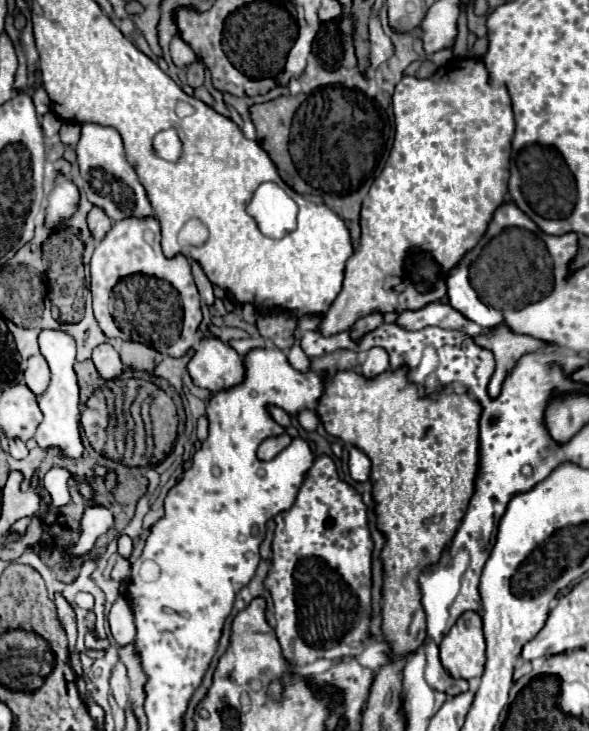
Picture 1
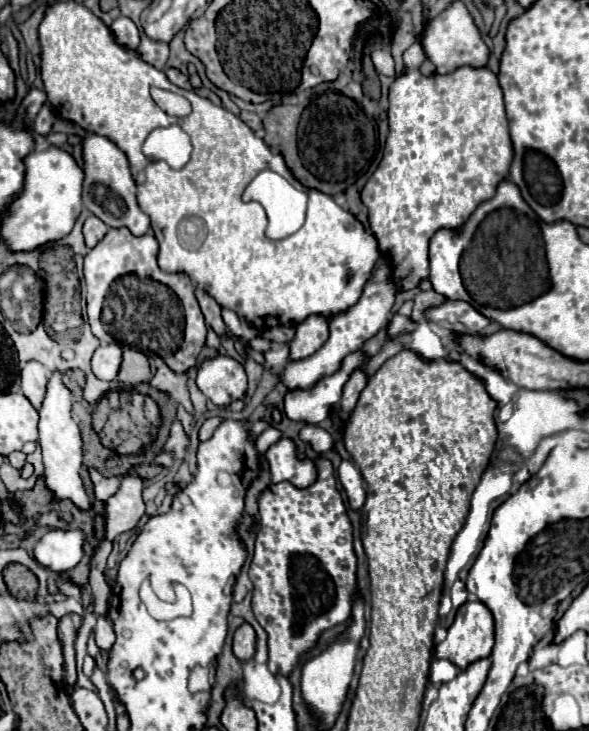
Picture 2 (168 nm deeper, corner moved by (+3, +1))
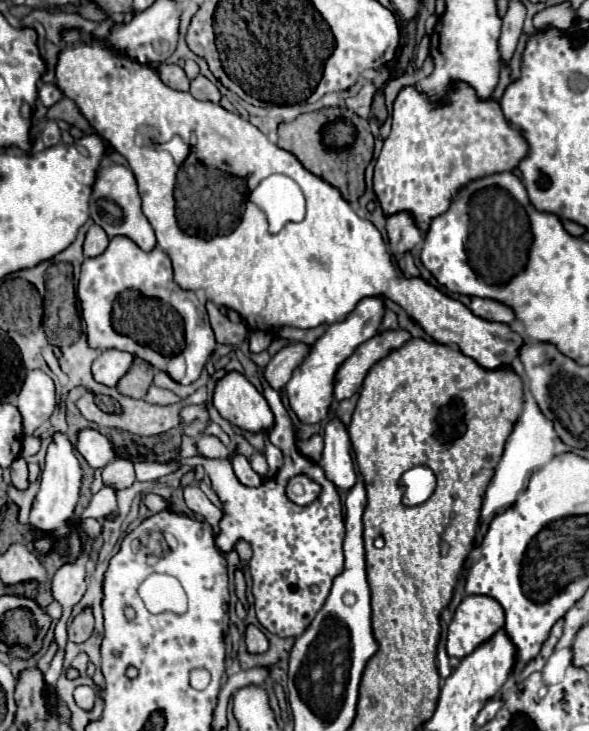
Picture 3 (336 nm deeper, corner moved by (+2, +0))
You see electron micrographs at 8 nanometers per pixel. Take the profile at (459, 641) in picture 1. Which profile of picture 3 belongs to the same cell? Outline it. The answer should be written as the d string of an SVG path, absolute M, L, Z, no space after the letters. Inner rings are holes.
M466 595L448 627L446 651L450 657L464 659L502 627L504 611L500 603L486 595Z

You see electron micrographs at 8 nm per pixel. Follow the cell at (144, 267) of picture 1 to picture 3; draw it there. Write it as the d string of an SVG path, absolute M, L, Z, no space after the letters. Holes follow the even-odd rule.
M122 235L112 237L110 245L102 255L84 259L80 281L78 281L78 299L80 299L80 309L82 309L80 315L86 323L90 347L102 351L112 348L127 351L162 371L168 371L168 363L172 357L182 355L186 361L186 375L182 377L182 385L190 385L200 377L202 367L206 365L208 357L216 347L216 339L212 335L212 327L208 323L204 305L198 301L198 297L192 291L184 291L174 283L170 259L160 247L154 247L152 251L146 253L128 237Z

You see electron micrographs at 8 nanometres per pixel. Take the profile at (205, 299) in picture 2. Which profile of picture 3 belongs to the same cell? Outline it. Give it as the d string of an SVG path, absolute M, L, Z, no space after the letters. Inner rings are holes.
M208 301L206 303L208 309L208 317L210 317L210 325L214 329L216 341L222 345L240 345L246 337L248 337L248 329L244 323L232 323L226 315L220 313L220 309Z

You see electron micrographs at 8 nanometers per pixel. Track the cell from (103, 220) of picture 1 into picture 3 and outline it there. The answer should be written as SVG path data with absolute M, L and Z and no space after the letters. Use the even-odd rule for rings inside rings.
M90 225L88 233L86 233L86 241L84 241L84 255L86 257L96 257L100 255L106 247L108 247L108 235L100 225Z

